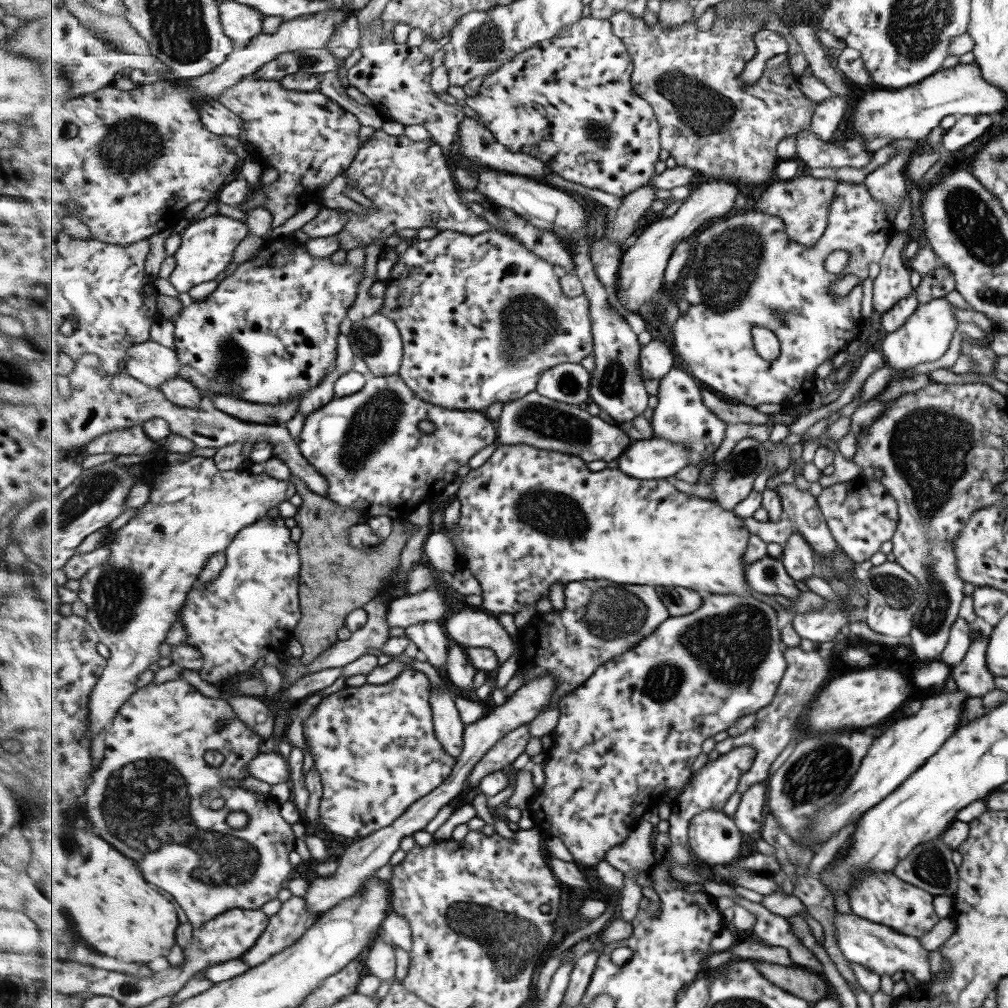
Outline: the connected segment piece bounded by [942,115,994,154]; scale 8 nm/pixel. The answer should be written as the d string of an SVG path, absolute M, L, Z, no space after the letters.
M961 115L952 128L943 134L943 145L948 152L955 153L966 148L974 140L986 134L994 122L990 115Z

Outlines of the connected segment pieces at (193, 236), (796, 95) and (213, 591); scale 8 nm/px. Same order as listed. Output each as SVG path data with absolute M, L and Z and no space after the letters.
M219 214L188 226L181 235L183 244L175 254L178 267L170 280L179 293L188 293L193 286L216 280L220 274L224 273L236 257L242 242L251 233L247 224L244 224L242 220Z
M618 11L611 18L613 20L614 32L628 45L629 51L635 60L635 71L633 74L633 83L640 96L643 96L657 110L658 118L662 125L663 147L670 152L679 166L687 166L695 170L700 176L706 176L708 181L724 180L734 183L744 182L746 184L761 184L768 186L777 180L776 166L782 160L779 153L779 146L786 137L792 137L805 129L809 129L812 124L813 112L818 104L811 102L810 97L801 87L803 76L794 74L790 68L790 57L788 53L781 54L771 58L764 70L762 80L749 86L744 83L742 74L746 66L758 56L758 43L755 34L766 29L765 24L755 16L755 14L727 14L727 16L717 17L710 31L700 30L694 19L686 24L681 24L678 28L664 26L663 22L658 21L655 25L649 26L646 20L634 16L631 12Z
M268 517L246 526L227 550L227 559L229 565L217 581L204 585L199 580L189 594L186 606L179 612L179 619L187 631L184 644L198 648L203 654L204 664L199 674L214 686L222 685L232 674L250 673L260 658L266 658L271 652L286 652L304 616L301 605L301 570L304 565L301 546L292 540L292 530L285 518Z

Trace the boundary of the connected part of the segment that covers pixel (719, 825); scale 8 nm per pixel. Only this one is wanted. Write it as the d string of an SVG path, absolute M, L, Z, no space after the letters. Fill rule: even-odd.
M707 810L694 818L689 842L705 866L726 865L738 860L744 834L734 817L723 810Z

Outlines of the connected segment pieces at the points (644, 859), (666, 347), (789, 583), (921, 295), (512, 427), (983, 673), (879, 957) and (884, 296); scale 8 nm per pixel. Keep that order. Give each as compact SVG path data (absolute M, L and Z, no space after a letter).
M643 818L637 821L637 824L638 826L633 827L630 838L612 848L604 858L623 873L650 870L660 863L654 855L655 846L652 844L652 838L656 838L654 834L657 826Z
M654 340L644 347L641 367L645 379L662 380L676 366L676 355L670 344Z
M766 555L747 568L749 583L754 591L764 594L781 594L788 599L798 600L803 591L798 588L796 579L790 576L782 558Z
M937 258L936 269L932 270L922 280L915 289L915 295L918 299L918 304L930 302L933 298L944 297L949 291L953 290L956 281L952 271L944 269L942 261Z
M537 390L520 400L505 403L497 422L500 445L531 444L543 449L573 454L588 462L618 461L634 442L620 425L610 424L599 415L590 414L588 409L583 410L579 405L552 400Z
M980 629L974 630L981 636L970 643L966 656L953 667L951 685L966 693L968 697L982 697L994 691L995 676L986 664L989 635L985 635Z
M836 911L834 924L836 936L838 936L838 946L848 962L860 964L880 976L902 972L912 974L916 980L921 982L927 982L930 979L929 951L922 947L919 938L907 937L889 926L870 922L854 913L840 915Z
M908 231L904 234L896 232L878 263L880 274L873 286L873 309L876 312L888 312L896 303L913 293L911 272L902 261L905 248L911 241Z

